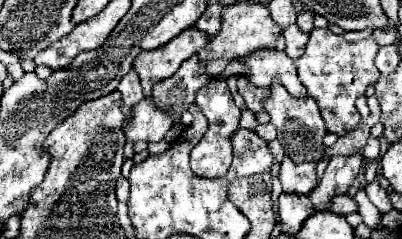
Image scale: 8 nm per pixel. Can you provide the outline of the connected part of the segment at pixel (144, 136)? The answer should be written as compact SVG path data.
M144 98L140 104L136 104L136 110L132 112L132 120L124 126L126 138L130 142L136 140L148 140L148 142L160 142L164 134L178 122L180 118L160 110L150 98Z

